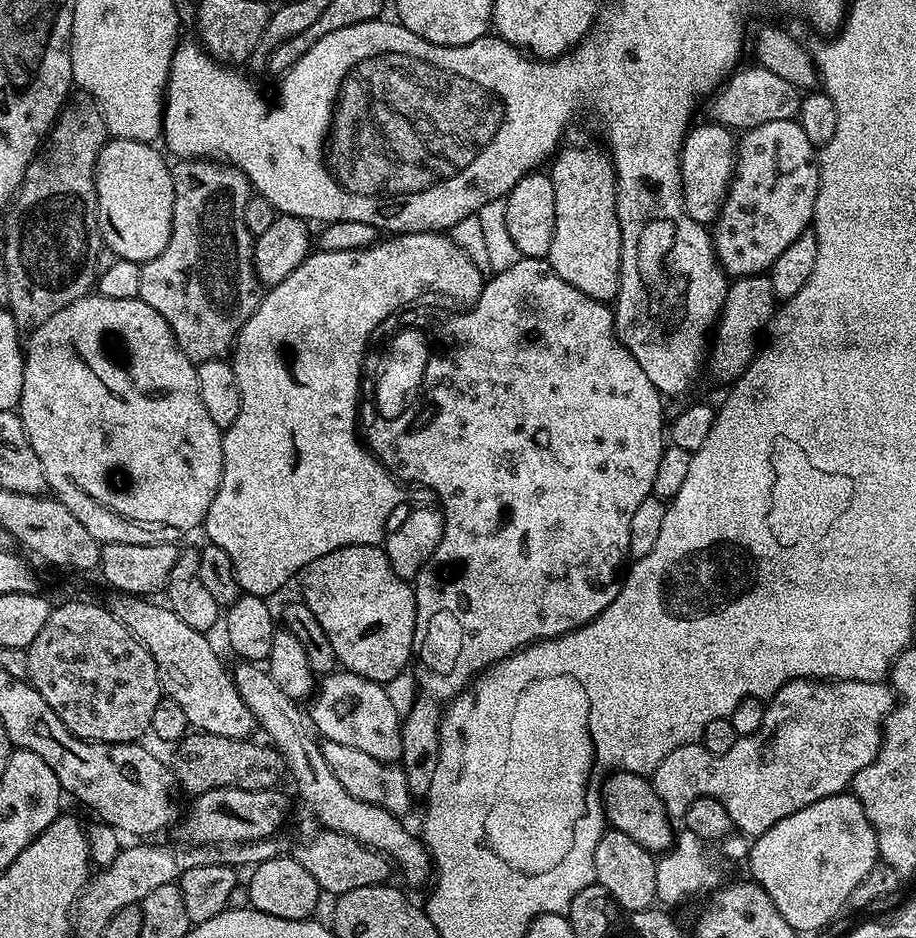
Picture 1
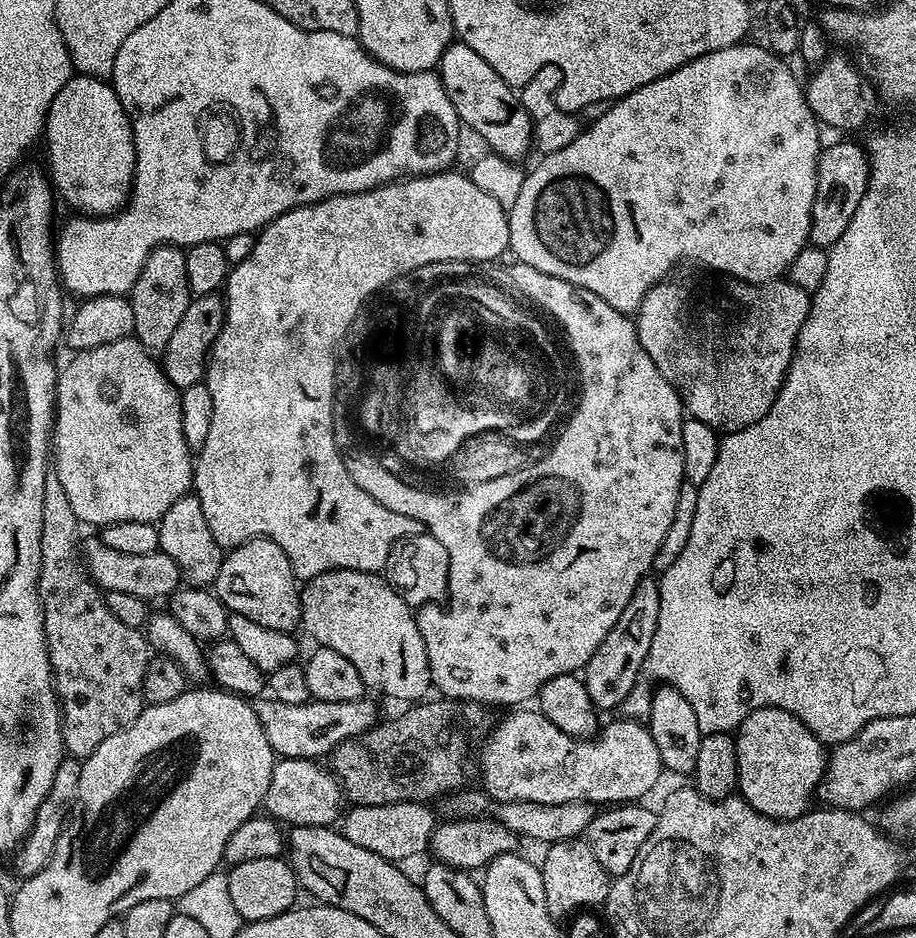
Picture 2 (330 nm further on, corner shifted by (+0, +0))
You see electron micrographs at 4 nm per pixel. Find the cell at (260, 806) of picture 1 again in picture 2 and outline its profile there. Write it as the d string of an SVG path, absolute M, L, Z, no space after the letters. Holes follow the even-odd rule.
M280 758L270 774L270 786L264 795L262 808L273 820L284 826L326 828L341 819L345 804L346 797L340 789L340 783L323 763Z

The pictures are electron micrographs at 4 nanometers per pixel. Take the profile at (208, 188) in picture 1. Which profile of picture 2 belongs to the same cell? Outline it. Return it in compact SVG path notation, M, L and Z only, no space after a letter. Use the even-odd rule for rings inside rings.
M163 244L154 249L138 274L138 282L134 282L132 287L130 299L136 327L134 336L147 352L163 353L166 342L170 342L170 334L174 334L174 326L178 326L178 322L182 322L182 314L186 314L190 293L184 253L183 247L174 244Z

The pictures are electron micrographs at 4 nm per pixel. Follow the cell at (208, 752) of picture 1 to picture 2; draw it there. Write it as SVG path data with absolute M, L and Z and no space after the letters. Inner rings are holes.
M433 698L425 699L423 702L417 703L415 706L408 706L404 713L401 714L397 720L388 720L385 722L377 723L375 728L371 728L369 732L364 733L363 736L355 740L347 740L342 742L338 747L333 749L330 755L327 757L326 764L330 769L333 776L335 776L337 782L340 783L340 789L343 790L345 797L353 805L361 804L362 806L386 806L387 804L401 804L407 800L413 802L432 802L432 799L443 798L448 795L449 792L455 792L463 789L464 784L464 767L468 764L468 751L472 748L472 739L483 737L485 734L492 731L494 727L494 719L487 707L482 704L475 704L473 700L450 700L447 698Z

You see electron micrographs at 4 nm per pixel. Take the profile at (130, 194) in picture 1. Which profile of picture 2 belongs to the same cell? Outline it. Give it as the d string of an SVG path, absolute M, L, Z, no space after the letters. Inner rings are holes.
M73 74L50 102L43 135L48 136L48 164L52 167L50 180L55 191L77 213L105 217L120 211L132 195L132 180L136 177L136 139L132 123L107 79L98 76Z

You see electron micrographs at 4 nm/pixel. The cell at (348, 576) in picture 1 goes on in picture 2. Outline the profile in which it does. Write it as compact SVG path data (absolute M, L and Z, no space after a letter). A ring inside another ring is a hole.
M339 568L315 576L303 585L300 593L300 619L302 628L316 639L317 645L338 650L342 658L352 663L354 670L362 674L365 689L372 691L373 688L392 700L408 700L404 702L420 702L429 695L433 687L432 675L424 639L416 625L414 608L395 592L383 575Z

